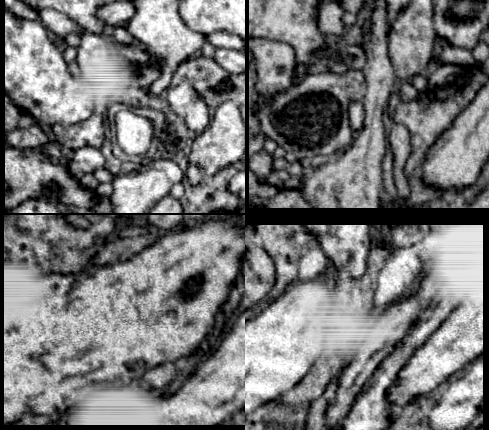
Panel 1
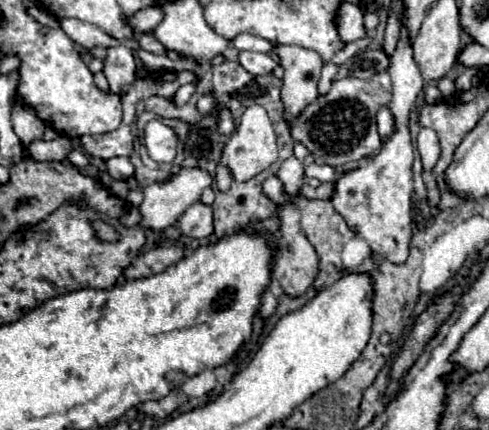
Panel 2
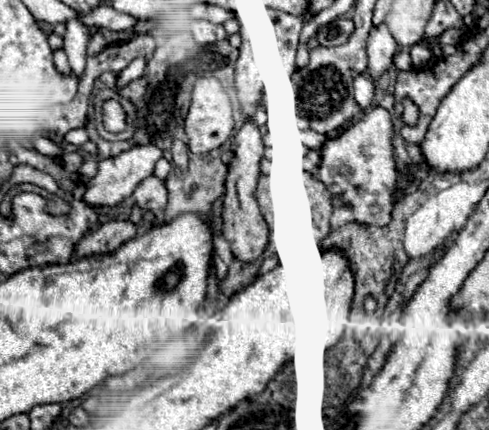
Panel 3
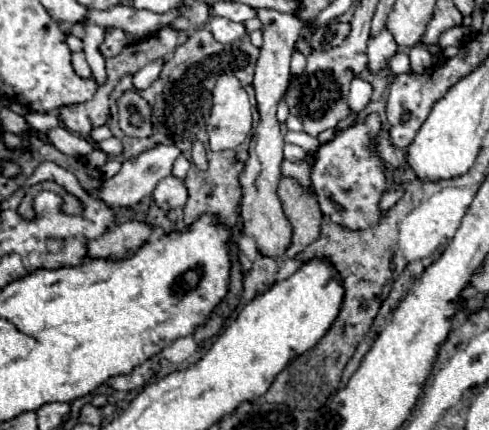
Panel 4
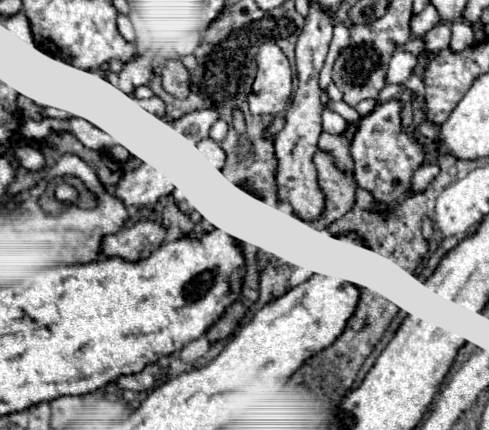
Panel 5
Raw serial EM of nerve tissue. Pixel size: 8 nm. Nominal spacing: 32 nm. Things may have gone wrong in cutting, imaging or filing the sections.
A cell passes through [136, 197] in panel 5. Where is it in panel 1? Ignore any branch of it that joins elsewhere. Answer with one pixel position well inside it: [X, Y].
[134, 194]

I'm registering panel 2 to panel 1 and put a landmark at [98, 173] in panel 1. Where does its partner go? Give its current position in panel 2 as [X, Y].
[129, 182]

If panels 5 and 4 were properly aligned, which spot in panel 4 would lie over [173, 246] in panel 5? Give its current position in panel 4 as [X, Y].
[156, 247]

